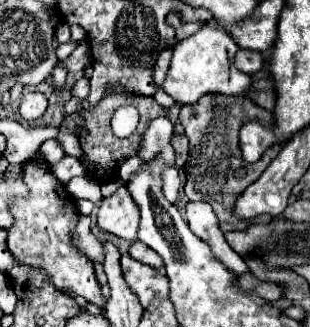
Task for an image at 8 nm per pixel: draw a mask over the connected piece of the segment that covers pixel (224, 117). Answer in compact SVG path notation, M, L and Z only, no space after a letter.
M203 95L197 103L193 105L183 105L179 111L179 121L185 129L185 135L189 137L189 157L185 163L185 195L191 201L205 201L213 207L217 219L219 219L219 227L221 231L243 231L247 225L261 221L269 221L267 215L263 217L255 217L251 221L245 219L237 219L233 215L233 203L239 197L239 193L243 193L251 183L255 183L261 173L265 171L265 167L277 157L279 153L279 145L271 147L265 151L265 155L257 161L257 163L245 163L241 157L241 149L239 149L239 129L245 121L251 119L259 119L263 125L265 123L273 123L273 115L263 109L257 107L249 97L231 97L231 95Z

